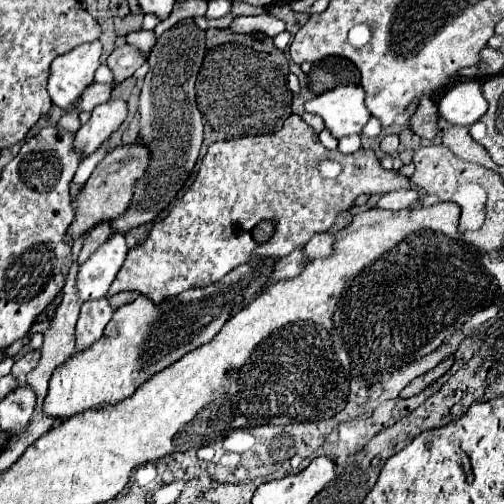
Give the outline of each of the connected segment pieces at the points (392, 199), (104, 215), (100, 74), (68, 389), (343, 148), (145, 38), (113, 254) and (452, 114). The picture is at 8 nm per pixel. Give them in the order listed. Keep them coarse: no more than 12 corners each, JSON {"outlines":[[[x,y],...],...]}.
{"outlines":[[[385,193],[377,209],[401,211],[417,207],[419,193]],[[119,145],[95,167],[71,203],[73,243],[111,223],[133,201],[151,151]],[[101,65],[95,73],[97,83],[111,85],[113,91],[121,87],[115,83],[107,65]],[[273,263],[119,307],[55,369],[43,411],[121,403],[211,341]],[[359,135],[339,141],[341,153],[355,153],[361,147]],[[135,31],[125,39],[149,57],[157,43],[153,31]],[[115,233],[79,267],[81,303],[107,295],[125,257]],[[461,81],[439,99],[451,125],[479,121],[487,101],[477,81]]]}

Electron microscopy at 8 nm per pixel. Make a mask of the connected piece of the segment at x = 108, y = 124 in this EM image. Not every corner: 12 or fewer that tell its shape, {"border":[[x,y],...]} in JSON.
{"border":[[111,99],[75,133],[75,151],[89,157],[125,121],[127,105]]}

